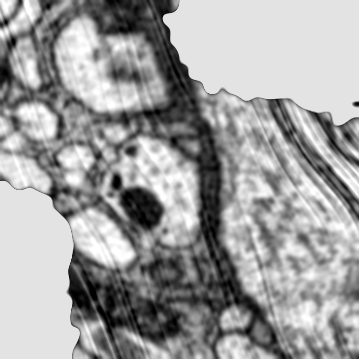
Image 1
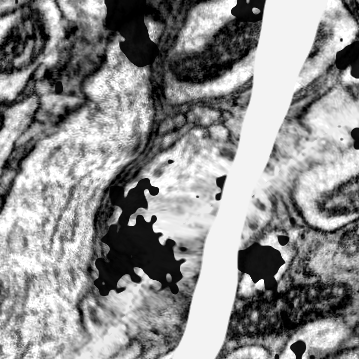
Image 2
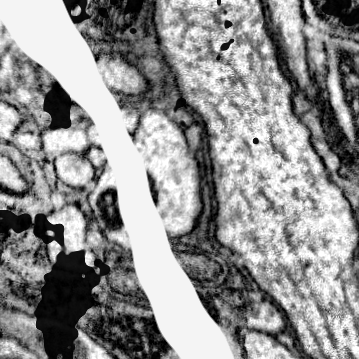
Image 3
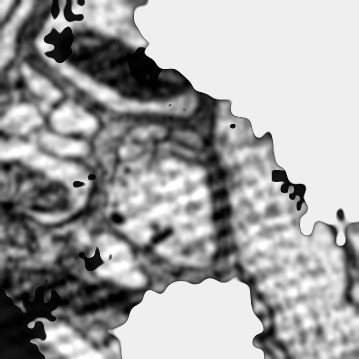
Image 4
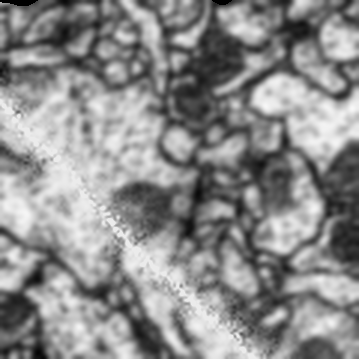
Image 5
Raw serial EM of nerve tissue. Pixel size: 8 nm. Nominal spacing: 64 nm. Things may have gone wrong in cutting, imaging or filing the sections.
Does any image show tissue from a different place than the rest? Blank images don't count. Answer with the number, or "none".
5

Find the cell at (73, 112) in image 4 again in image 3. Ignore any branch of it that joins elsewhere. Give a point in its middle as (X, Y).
(1, 116)

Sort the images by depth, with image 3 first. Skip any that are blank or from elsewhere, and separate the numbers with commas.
3, 1, 2, 4

